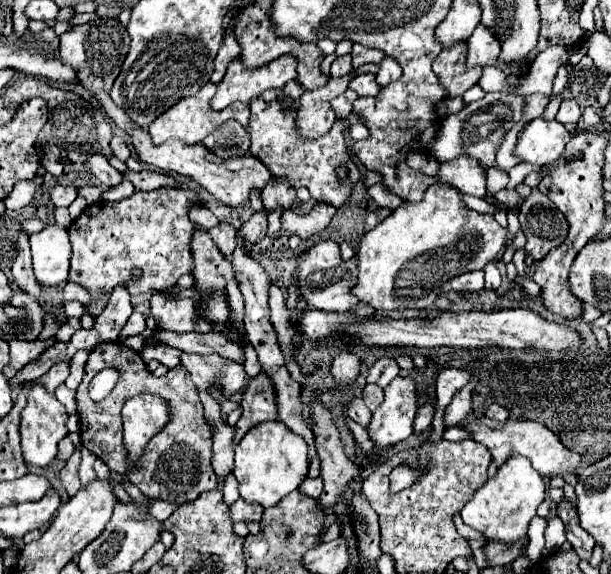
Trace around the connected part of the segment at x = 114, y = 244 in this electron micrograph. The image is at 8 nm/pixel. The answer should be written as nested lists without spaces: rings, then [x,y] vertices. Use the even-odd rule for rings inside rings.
[[[159,188],[151,192],[135,192],[131,198],[121,202],[97,202],[85,208],[85,212],[69,226],[69,238],[73,246],[71,254],[71,272],[69,282],[81,284],[93,296],[111,294],[115,286],[129,282],[131,296],[139,296],[143,292],[163,292],[177,284],[183,274],[189,274],[193,268],[191,256],[191,238],[195,232],[195,224],[189,220],[191,206],[203,206],[201,198],[193,190],[179,188]],[[141,268],[143,276],[139,280],[131,278],[131,270]]]

